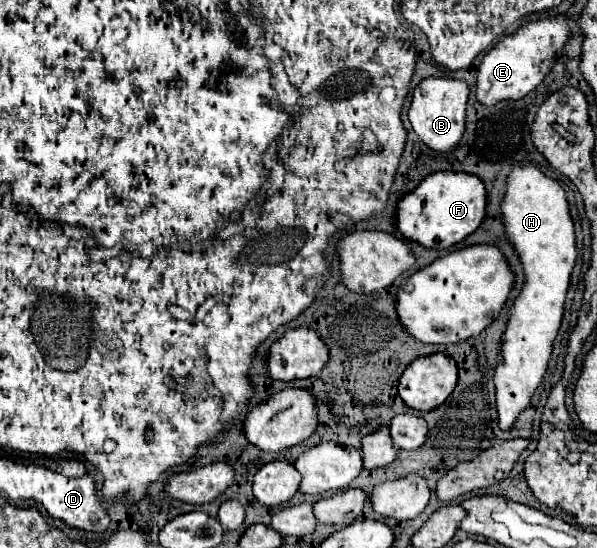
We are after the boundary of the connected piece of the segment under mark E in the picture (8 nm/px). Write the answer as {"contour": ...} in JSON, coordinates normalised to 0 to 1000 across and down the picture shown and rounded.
{"contour":[[[948,29],[911,33],[884,40],[861,62],[838,73],[804,113],[797,142],[797,182],[811,193],[824,193],[841,182],[871,182],[888,172],[921,131],[921,113],[941,95],[951,77],[951,40]]]}

